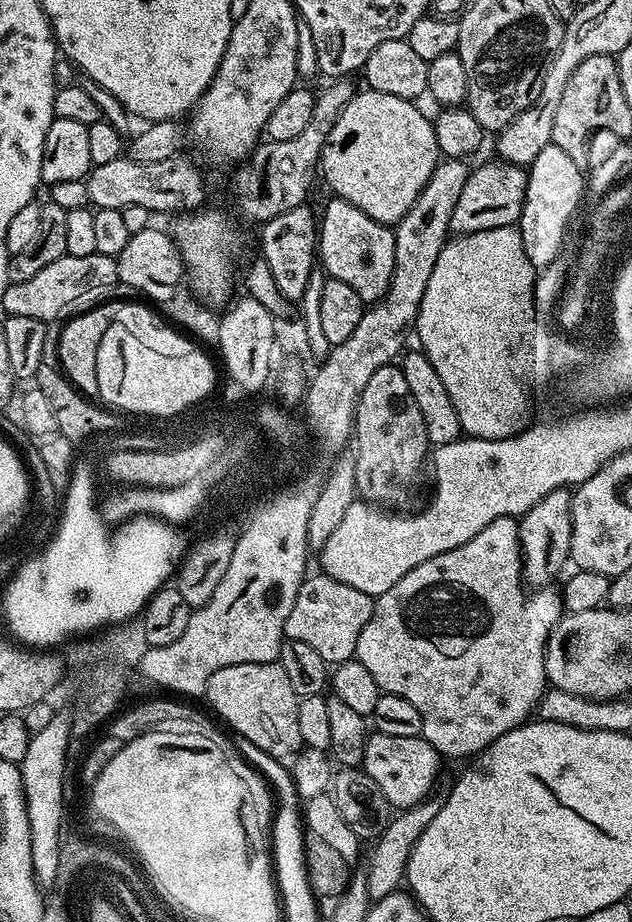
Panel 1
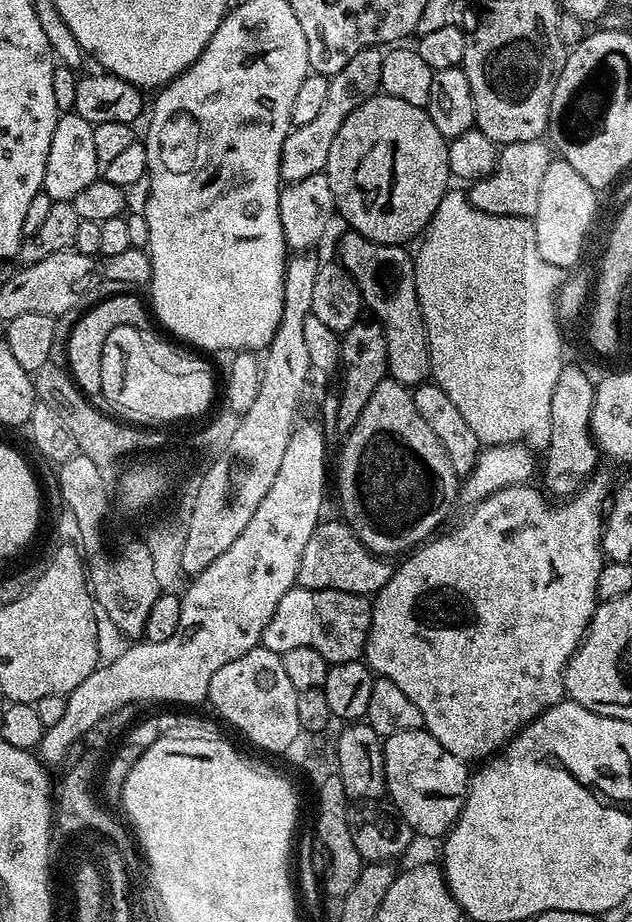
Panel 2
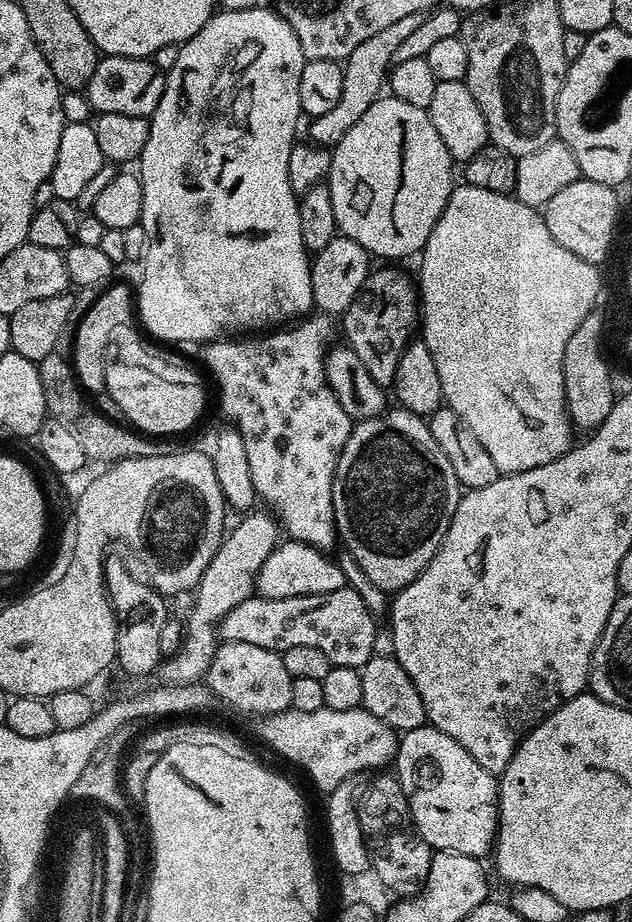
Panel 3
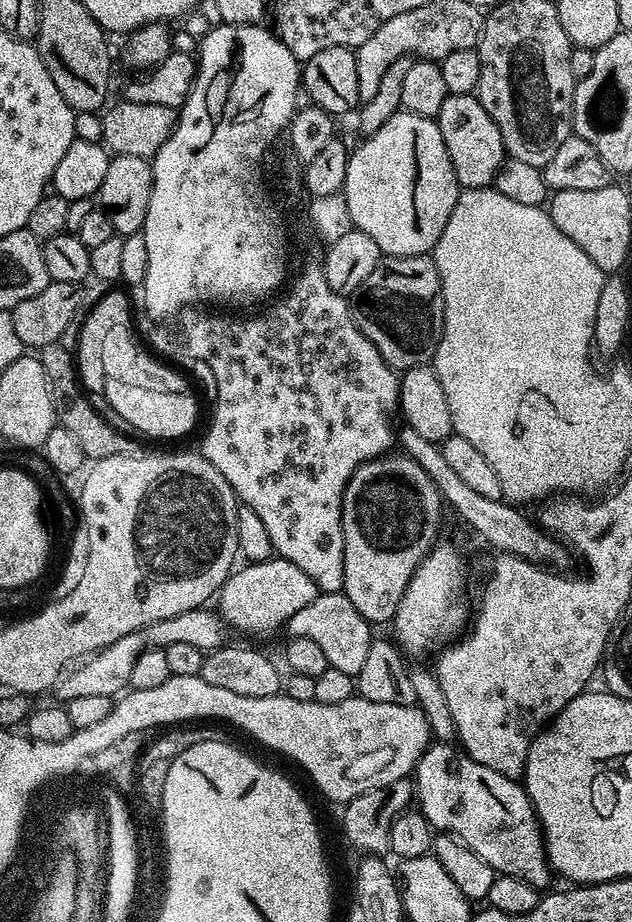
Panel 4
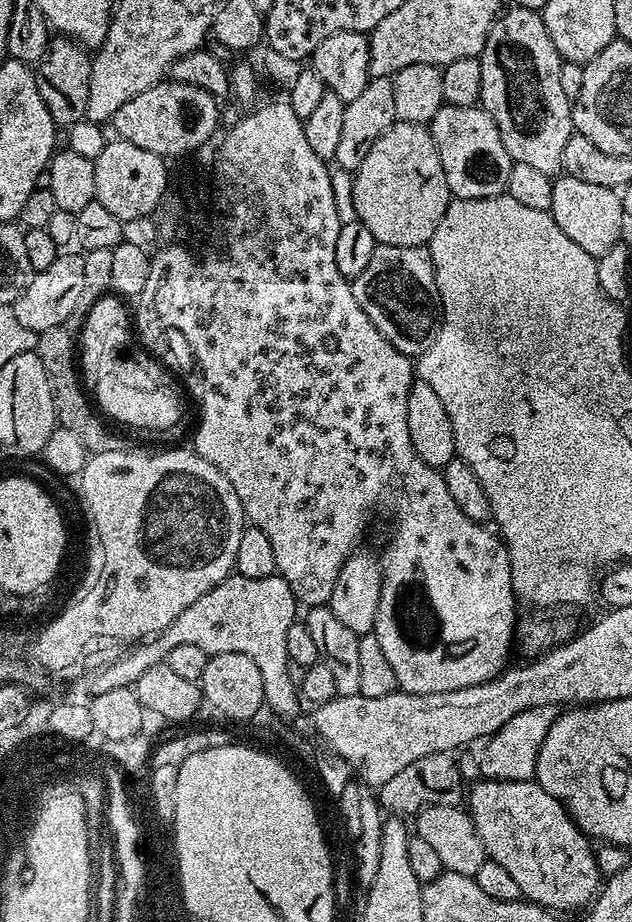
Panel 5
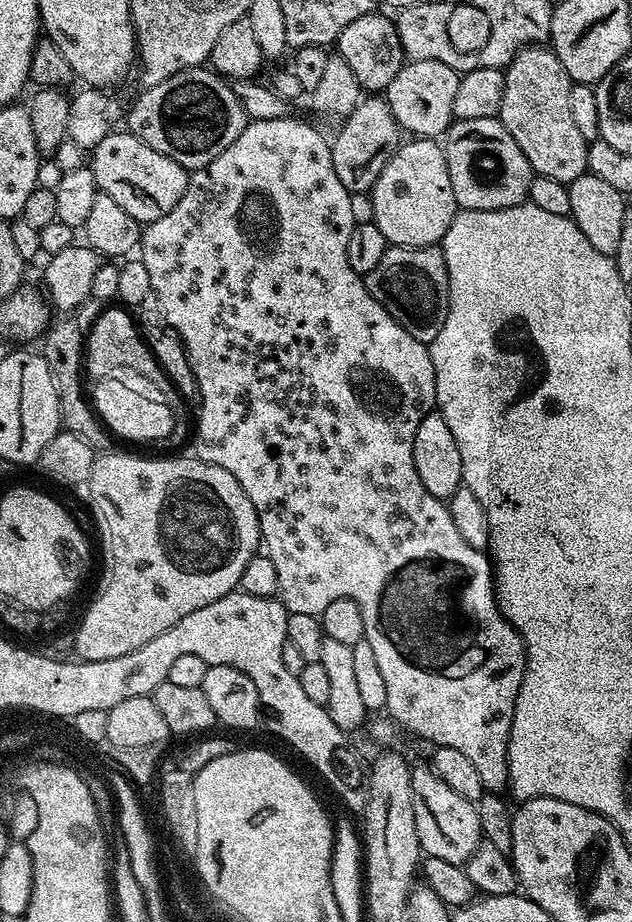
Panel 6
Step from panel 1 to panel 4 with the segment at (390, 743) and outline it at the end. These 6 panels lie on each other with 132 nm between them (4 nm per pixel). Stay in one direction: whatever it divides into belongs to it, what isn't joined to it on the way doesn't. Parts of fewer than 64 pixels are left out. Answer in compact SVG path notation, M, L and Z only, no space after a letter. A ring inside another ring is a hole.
M432 742L420 756L414 769L414 800L418 811L427 818L433 830L440 834L451 833L467 848L474 850L474 854L478 854L478 858L482 858L482 862L489 864L499 875L522 878L537 890L547 889L550 865L548 853L544 851L544 834L523 783L498 774L498 770L482 766L482 762L474 762L453 748L448 744Z

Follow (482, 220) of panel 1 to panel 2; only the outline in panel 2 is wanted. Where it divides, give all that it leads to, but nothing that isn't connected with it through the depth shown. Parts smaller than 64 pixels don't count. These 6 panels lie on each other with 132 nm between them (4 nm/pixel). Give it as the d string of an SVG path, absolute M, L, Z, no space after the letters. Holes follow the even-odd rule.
M543 139L503 145L496 157L496 169L486 178L475 181L469 187L472 189L467 189L467 198L472 205L486 214L535 217L542 178L553 159L553 149Z

